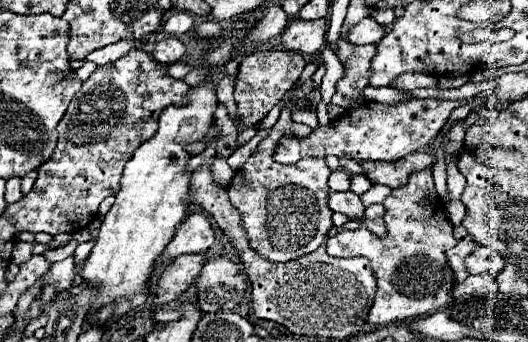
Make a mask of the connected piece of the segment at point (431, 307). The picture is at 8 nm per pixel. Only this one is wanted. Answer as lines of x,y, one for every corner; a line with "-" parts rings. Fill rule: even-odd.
433,169
411,173
407,185
393,189
383,201
387,235
377,237
371,231
339,231
327,241
327,253
333,257
367,257
377,279
377,295
367,323
387,325
413,317
431,315
451,301
453,271
445,261
445,251
455,245
453,225
447,219
443,203
435,195

